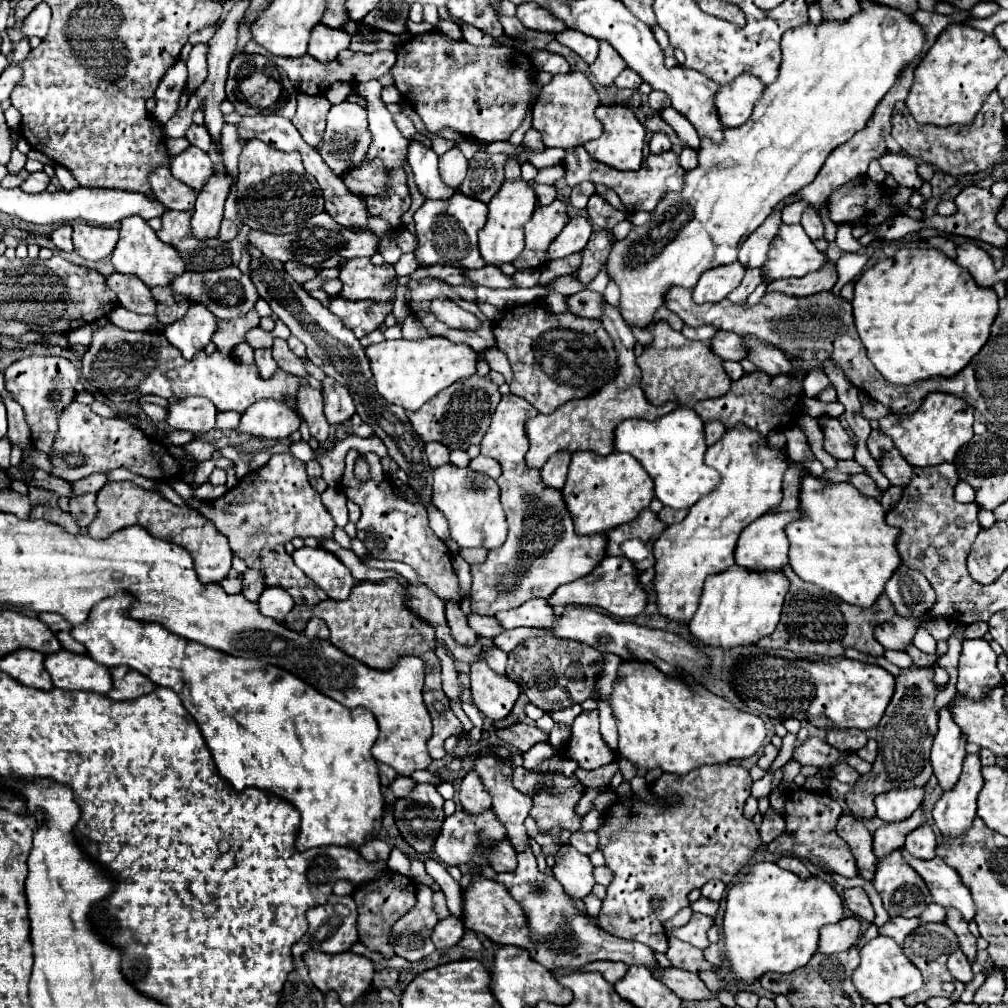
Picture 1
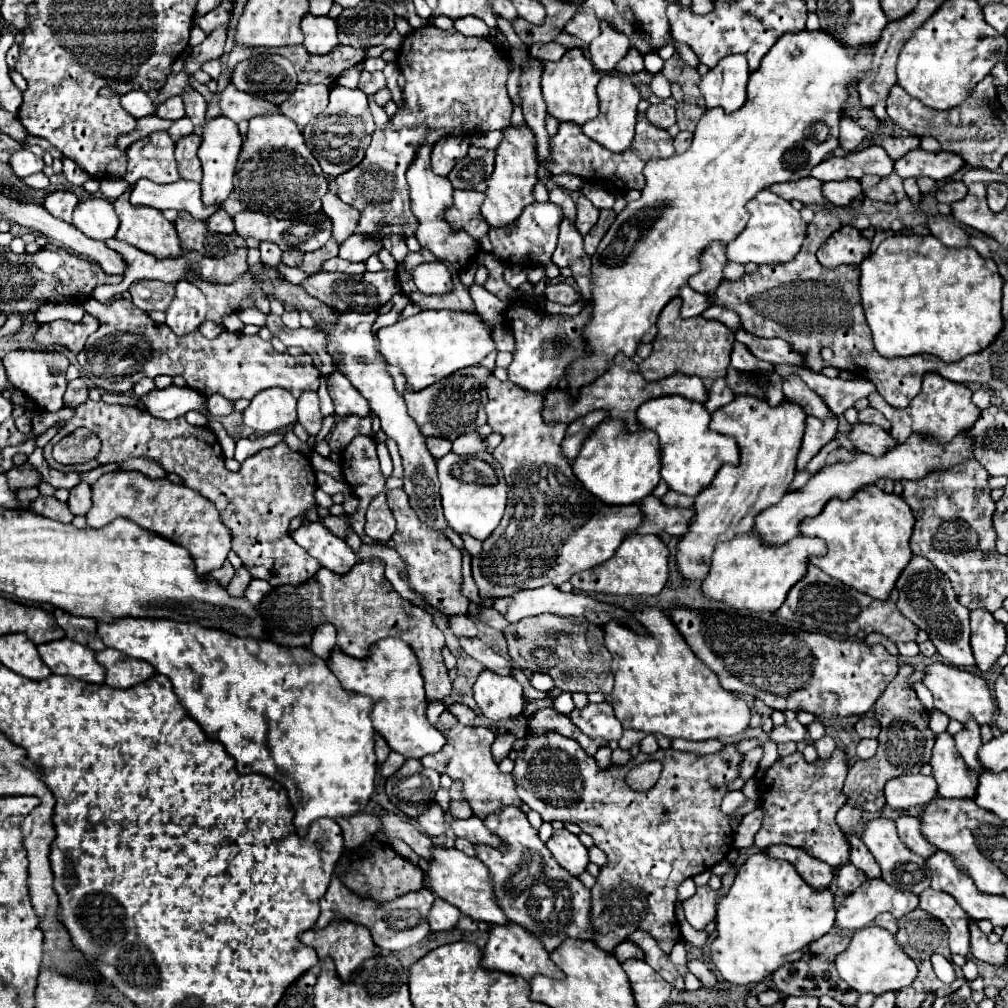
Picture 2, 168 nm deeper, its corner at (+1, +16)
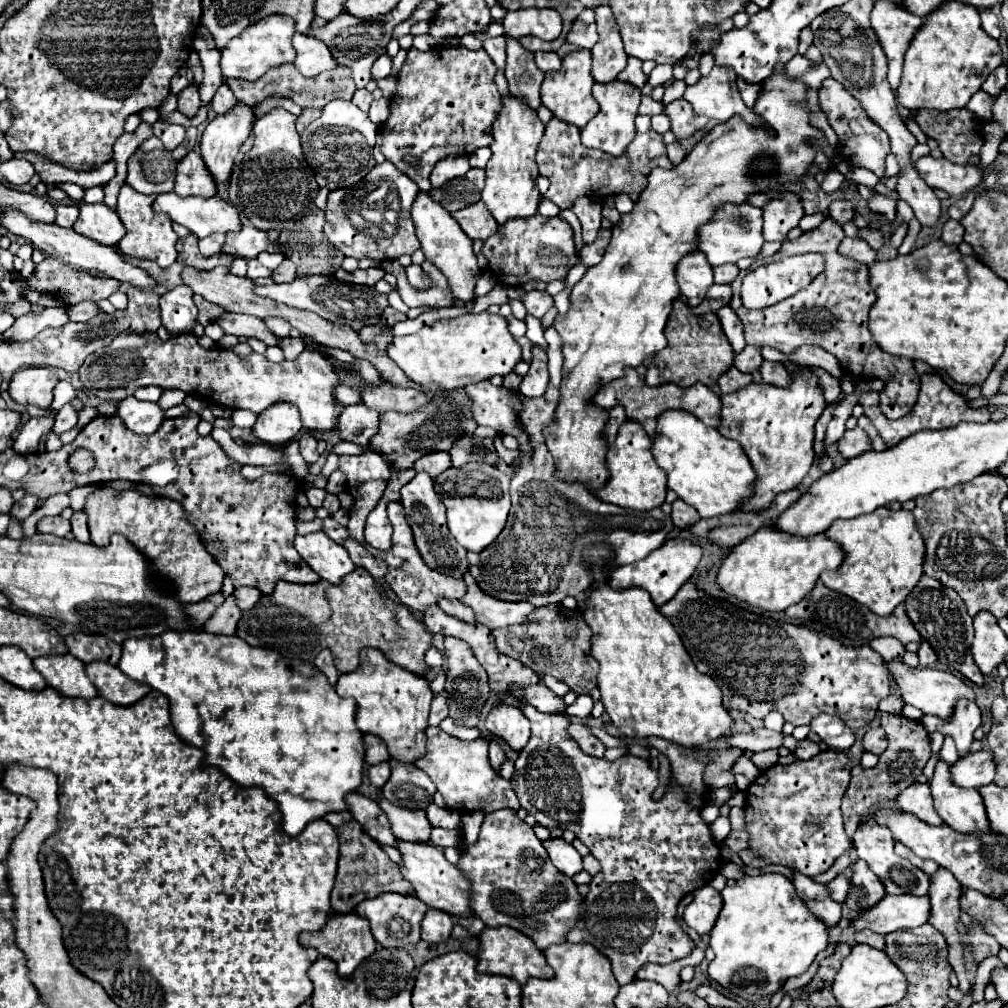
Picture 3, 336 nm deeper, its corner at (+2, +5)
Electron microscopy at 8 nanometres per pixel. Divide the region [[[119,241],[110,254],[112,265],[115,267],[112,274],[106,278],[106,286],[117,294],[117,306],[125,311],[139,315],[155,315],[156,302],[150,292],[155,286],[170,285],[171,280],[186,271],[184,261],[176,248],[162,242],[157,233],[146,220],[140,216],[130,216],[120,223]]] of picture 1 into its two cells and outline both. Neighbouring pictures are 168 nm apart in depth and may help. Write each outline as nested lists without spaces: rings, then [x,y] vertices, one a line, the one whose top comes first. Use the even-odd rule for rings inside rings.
[[[130,216],[120,223],[119,241],[110,254],[112,265],[116,272],[123,275],[133,275],[142,280],[148,288],[170,285],[171,280],[186,271],[184,261],[176,248],[162,242],[157,233],[146,220],[140,216]]]
[[[113,272],[106,278],[106,286],[117,294],[117,306],[125,311],[139,315],[155,315],[156,302],[148,288],[140,278]]]

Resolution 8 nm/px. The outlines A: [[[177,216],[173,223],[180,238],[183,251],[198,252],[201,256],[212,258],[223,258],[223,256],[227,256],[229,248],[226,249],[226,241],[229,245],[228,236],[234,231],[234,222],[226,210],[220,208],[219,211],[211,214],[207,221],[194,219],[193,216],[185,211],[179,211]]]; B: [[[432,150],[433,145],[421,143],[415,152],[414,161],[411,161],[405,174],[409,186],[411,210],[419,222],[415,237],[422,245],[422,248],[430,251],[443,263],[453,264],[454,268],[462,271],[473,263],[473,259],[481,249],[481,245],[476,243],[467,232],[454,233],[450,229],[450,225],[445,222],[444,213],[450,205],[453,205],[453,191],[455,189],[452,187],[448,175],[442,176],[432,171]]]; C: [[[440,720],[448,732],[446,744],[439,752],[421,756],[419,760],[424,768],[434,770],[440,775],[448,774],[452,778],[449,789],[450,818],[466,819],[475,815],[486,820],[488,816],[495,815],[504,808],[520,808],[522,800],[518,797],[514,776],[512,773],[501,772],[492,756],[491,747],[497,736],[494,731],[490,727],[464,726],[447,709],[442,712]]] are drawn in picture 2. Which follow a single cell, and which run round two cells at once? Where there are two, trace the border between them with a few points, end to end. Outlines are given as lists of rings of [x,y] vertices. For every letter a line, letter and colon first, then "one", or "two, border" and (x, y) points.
A: two, border (207, 221), (206, 225), (212, 232), (224, 233), (227, 236)
B: one
C: two, border (452, 781), (459, 779), (462, 782), (461, 791), (469, 801), (474, 814)

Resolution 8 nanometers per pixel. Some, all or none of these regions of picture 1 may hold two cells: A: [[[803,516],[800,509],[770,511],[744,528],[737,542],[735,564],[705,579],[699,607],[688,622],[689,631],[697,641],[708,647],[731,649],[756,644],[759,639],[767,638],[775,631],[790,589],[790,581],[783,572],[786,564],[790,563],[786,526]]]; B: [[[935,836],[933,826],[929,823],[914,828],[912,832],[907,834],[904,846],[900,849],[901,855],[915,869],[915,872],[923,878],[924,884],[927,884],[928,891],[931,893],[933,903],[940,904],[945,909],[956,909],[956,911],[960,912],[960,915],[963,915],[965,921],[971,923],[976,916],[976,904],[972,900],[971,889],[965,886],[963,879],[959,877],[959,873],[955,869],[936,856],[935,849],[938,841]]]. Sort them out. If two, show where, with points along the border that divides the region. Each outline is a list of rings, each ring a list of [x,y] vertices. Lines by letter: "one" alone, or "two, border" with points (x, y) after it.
A: two, border (735, 563), (749, 570), (756, 571), (782, 569)
B: two, border (902, 849), (920, 859), (930, 859), (935, 856)

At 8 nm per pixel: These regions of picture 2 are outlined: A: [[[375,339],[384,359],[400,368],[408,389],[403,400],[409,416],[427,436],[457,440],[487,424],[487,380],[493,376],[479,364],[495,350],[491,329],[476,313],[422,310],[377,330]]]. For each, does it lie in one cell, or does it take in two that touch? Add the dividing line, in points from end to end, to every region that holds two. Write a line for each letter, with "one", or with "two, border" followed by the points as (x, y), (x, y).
A: two, border (478, 365), (469, 365), (453, 371), (419, 391), (408, 389)

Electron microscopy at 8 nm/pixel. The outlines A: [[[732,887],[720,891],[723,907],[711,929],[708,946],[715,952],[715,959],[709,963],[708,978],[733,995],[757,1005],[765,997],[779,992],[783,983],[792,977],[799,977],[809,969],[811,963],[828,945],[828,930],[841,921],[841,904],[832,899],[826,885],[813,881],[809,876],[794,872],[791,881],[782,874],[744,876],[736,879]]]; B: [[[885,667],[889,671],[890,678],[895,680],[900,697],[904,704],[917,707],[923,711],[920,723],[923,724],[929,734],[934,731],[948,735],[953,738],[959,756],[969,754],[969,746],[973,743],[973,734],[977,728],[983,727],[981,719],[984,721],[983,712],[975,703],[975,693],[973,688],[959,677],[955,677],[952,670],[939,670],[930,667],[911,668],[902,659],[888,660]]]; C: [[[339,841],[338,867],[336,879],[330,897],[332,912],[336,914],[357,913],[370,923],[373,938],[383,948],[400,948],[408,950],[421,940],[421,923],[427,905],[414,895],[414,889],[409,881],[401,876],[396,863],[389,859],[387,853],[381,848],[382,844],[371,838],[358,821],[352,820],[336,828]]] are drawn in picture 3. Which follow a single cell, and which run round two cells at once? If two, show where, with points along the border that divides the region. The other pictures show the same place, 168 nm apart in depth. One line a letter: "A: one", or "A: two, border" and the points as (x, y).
A: two, border (792, 881), (797, 897), (827, 928)
B: two, border (974, 700), (960, 697), (955, 702), (948, 718), (936, 714), (924, 714)
C: two, border (413, 894), (391, 891), (383, 892), (374, 897), (365, 898), (354, 911)

